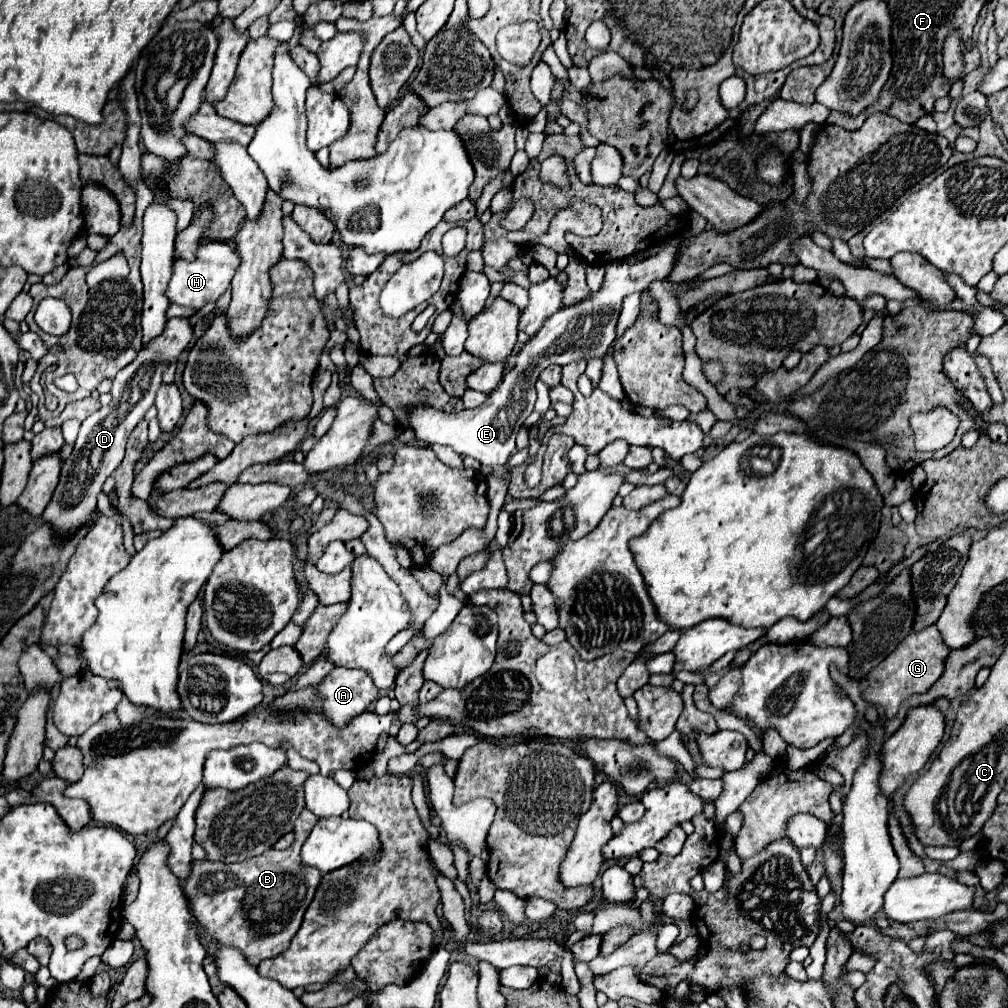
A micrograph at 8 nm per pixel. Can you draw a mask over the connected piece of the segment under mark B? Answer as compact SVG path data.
M305 810L299 818L301 820L295 822L295 842L287 850L277 852L269 848L255 858L235 864L209 860L193 862L193 872L183 882L191 912L197 918L203 936L239 948L255 966L289 948L321 880L317 868L305 866L303 870L299 856L301 842L317 824L317 816Z

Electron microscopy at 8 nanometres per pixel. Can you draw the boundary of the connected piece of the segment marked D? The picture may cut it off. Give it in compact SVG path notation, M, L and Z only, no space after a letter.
M181 318L169 320L165 332L159 338L155 338L151 344L147 344L137 354L137 358L115 376L111 388L113 400L109 402L109 406L99 408L95 414L83 420L73 454L63 462L59 484L53 492L51 502L43 512L43 520L51 524L53 534L59 540L69 538L73 532L77 532L77 528L83 528L85 524L91 522L91 514L97 510L97 496L105 480L117 470L117 466L125 456L125 442L129 434L133 432L137 422L143 420L145 412L155 402L155 394L161 386L161 374L167 366L165 362L177 358L187 348L191 336L193 336L193 328L189 326L187 320Z

